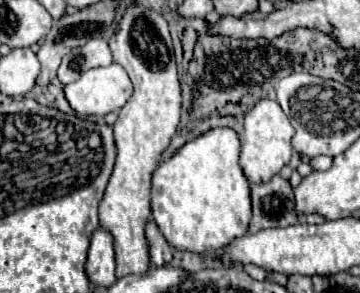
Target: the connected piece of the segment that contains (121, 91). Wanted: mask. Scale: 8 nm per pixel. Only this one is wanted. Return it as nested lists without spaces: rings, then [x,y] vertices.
[[[113,62],[105,68],[83,72],[77,82],[65,86],[65,96],[75,112],[105,116],[121,110],[127,98],[131,98],[131,90],[127,72]]]

